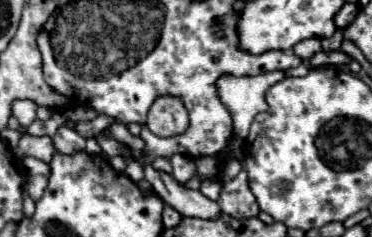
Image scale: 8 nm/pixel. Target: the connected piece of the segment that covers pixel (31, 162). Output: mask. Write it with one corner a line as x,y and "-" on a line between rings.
31,156
23,160
23,166
25,166
27,174
43,174
43,176
49,176
49,168
51,168
47,162
31,158

